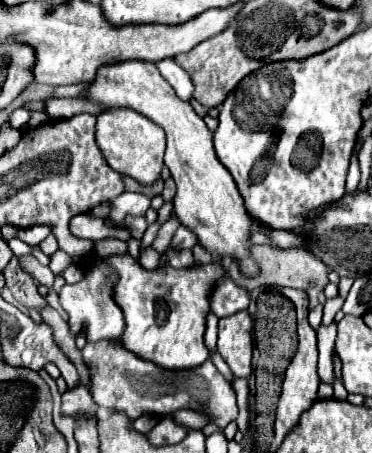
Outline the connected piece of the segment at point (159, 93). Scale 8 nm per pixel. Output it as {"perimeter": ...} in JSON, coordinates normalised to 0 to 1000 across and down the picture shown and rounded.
{"perimeter":[[[328,135],[328,139],[306,139],[306,143],[280,143],[263,157],[258,179],[247,179],[237,188],[237,219],[269,223],[285,236],[344,236],[344,241],[366,241],[371,249],[392,254],[398,263],[409,263],[414,272],[425,272],[441,289],[446,289],[446,342],[441,342],[441,360],[462,382],[462,395],[473,400],[473,435],[468,435],[468,470],[484,483],[484,492],[511,506],[527,523],[532,536],[570,563],[581,563],[586,572],[618,567],[629,576],[640,576],[651,607],[661,611],[688,611],[699,603],[694,581],[677,572],[672,563],[672,519],[677,519],[677,483],[656,461],[651,435],[634,417],[634,404],[624,395],[624,386],[613,382],[613,373],[602,364],[586,360],[581,338],[575,338],[575,320],[570,320],[570,289],[554,280],[554,272],[527,254],[527,245],[516,241],[511,227],[489,223],[473,214],[473,205],[462,201],[462,192],[452,183],[441,183],[435,166],[419,157],[419,143],[398,139],[398,135]]]}

